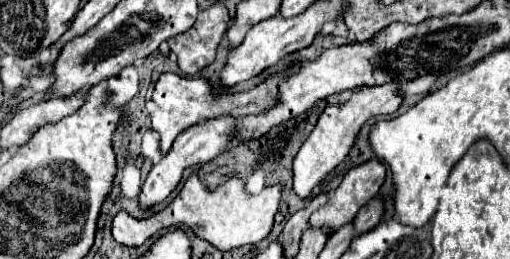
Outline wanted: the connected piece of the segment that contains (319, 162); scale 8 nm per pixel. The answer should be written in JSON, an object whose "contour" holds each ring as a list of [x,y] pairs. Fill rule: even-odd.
{"contour":[[[384,83],[384,85],[374,85],[374,87],[364,85],[352,91],[352,97],[344,105],[334,105],[334,107],[328,105],[322,111],[314,131],[310,133],[310,137],[306,139],[306,143],[300,147],[298,155],[294,157],[294,193],[302,199],[308,199],[312,189],[320,185],[324,177],[344,161],[362,123],[374,115],[390,115],[400,105],[402,105],[400,83]]]}

